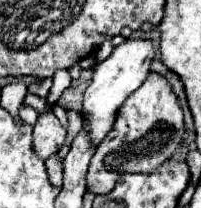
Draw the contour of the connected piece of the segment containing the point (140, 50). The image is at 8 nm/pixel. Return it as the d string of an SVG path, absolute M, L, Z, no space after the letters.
M139 38L139 40L125 40L123 44L115 46L115 50L111 52L109 58L105 58L103 62L97 64L95 68L95 74L93 74L93 80L89 84L89 88L85 90L85 96L83 96L83 110L89 118L89 128L91 128L91 140L93 144L97 146L103 136L111 130L113 126L113 120L115 120L115 114L119 110L119 106L127 100L127 96L131 92L135 92L143 80L147 78L149 74L149 66L151 66L151 60L155 56L155 46L153 46L153 40L149 38Z

